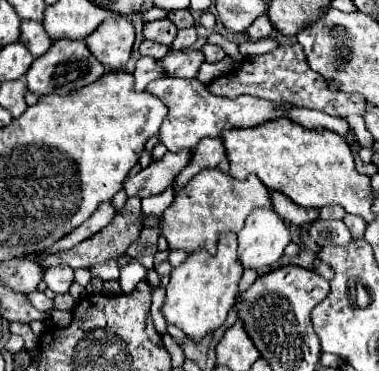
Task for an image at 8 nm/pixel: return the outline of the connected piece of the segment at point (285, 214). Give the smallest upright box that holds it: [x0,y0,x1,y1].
[270,190,318,226]

